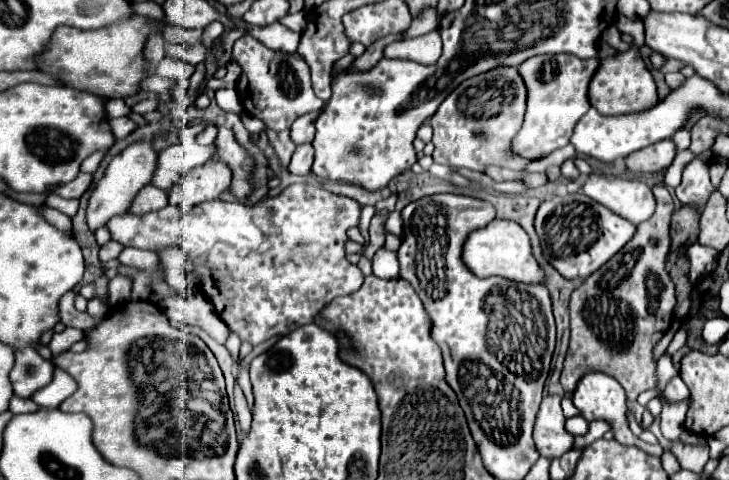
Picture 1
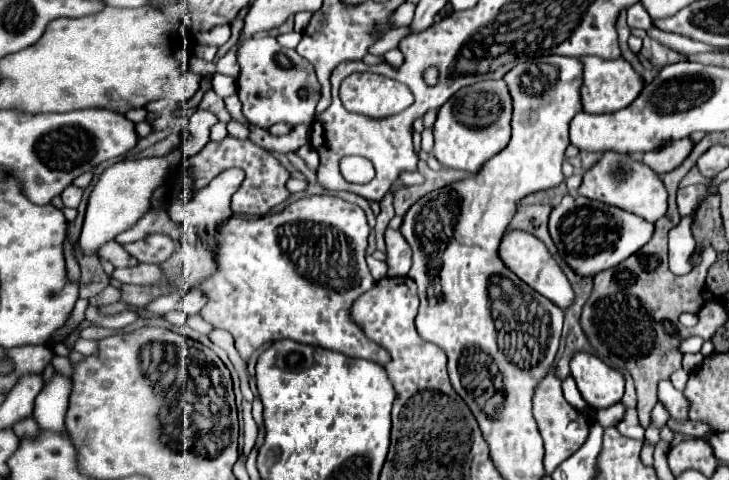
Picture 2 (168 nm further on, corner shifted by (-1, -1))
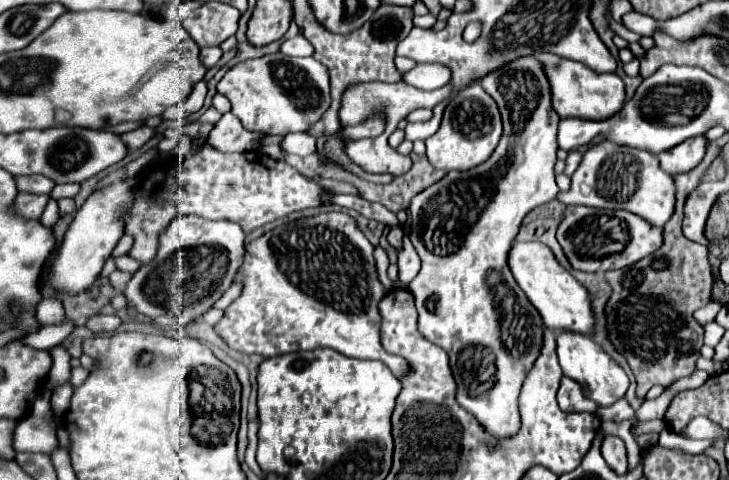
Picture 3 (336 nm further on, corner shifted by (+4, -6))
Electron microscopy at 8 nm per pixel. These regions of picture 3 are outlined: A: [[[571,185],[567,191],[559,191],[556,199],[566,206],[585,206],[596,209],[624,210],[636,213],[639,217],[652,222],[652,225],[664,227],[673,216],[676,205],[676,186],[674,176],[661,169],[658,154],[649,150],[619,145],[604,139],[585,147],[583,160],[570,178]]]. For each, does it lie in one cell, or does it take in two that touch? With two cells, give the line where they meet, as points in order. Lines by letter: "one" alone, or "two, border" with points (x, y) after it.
A: one

